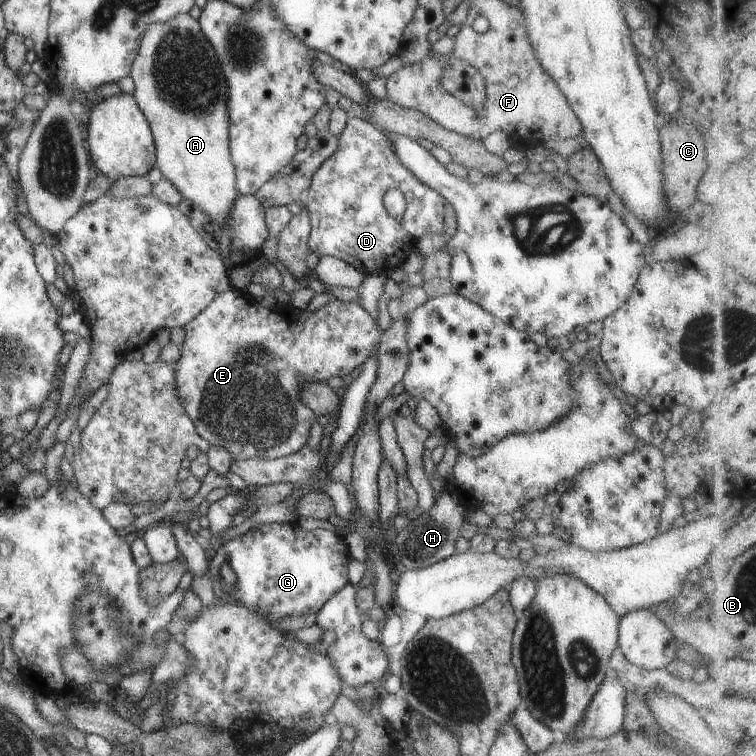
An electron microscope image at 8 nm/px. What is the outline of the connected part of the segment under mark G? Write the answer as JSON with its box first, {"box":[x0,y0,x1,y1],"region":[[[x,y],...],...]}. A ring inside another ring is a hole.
{"box":[209,522,349,618],"region":[[[298,522],[259,524],[247,533],[226,541],[209,562],[209,573],[213,591],[218,599],[225,603],[242,603],[258,612],[260,616],[282,618],[317,614],[322,605],[342,590],[348,581],[349,548],[344,537],[327,529],[307,531]],[[228,562],[237,576],[236,589],[229,591],[220,587],[220,566]]]}

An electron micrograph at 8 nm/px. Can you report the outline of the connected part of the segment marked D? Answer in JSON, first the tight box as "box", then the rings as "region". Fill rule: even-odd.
{"box":[302,117,446,275],"region":[[[348,117],[344,130],[337,137],[337,149],[318,167],[318,170],[314,173],[310,188],[306,191],[302,199],[303,206],[307,208],[311,218],[311,231],[308,241],[309,250],[320,257],[322,255],[330,255],[331,257],[345,260],[358,270],[361,270],[365,275],[376,275],[393,271],[404,263],[413,250],[416,250],[415,245],[423,234],[430,232],[430,234],[444,235],[444,205],[446,200],[439,192],[430,188],[426,183],[420,182],[420,180],[397,159],[396,153],[390,141],[387,139],[387,136],[379,128],[376,128],[372,123],[368,122],[366,118]],[[390,189],[400,189],[404,193],[407,207],[405,208],[402,218],[394,218],[384,206],[384,195]]]}

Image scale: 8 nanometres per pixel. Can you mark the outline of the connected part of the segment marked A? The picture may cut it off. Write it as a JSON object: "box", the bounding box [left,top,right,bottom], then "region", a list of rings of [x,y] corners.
{"box":[130,13,239,225],"region":[[[180,13],[166,22],[148,26],[141,38],[130,75],[135,82],[133,97],[149,122],[153,134],[157,156],[155,166],[182,193],[184,199],[191,200],[211,221],[219,222],[219,225],[229,225],[230,213],[239,193],[229,149],[229,85],[218,55],[202,32],[199,20],[195,20],[190,13]]]}

